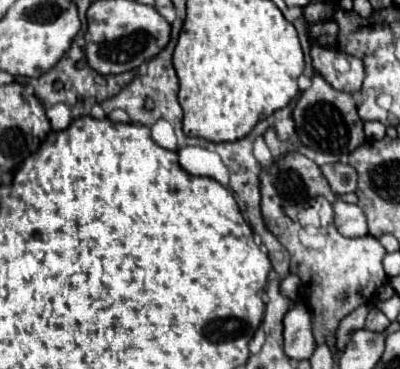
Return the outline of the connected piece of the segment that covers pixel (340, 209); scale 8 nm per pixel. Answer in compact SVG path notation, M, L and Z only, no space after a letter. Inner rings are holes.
M336 199L332 207L334 207L336 229L344 237L362 237L368 233L364 211L358 205L350 205L350 203L344 203L342 199Z

